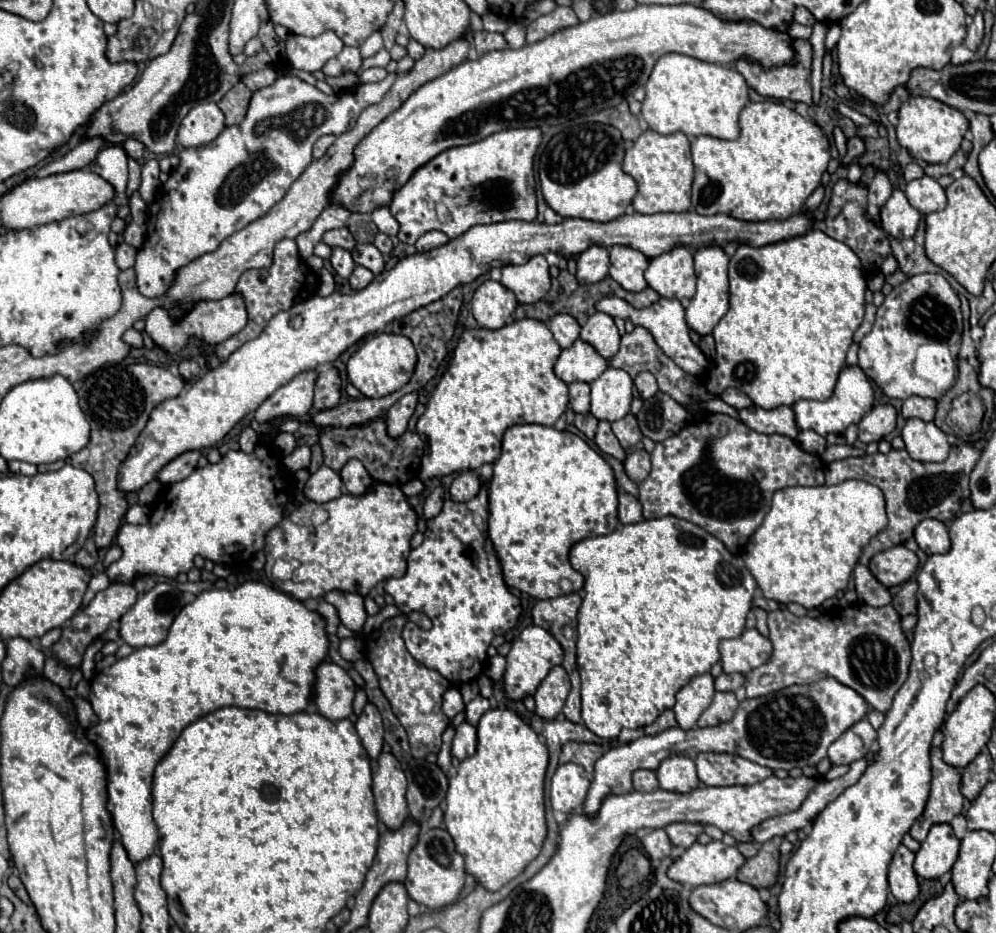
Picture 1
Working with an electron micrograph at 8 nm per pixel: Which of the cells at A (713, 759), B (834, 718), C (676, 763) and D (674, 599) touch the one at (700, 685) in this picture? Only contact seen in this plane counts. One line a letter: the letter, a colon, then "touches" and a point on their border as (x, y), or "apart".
A: apart
B: touches (686, 728)
C: apart
D: touches (685, 685)

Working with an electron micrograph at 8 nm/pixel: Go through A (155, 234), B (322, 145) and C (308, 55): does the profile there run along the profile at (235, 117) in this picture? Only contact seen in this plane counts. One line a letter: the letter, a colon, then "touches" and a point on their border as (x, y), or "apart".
A: touches (245, 113)
B: apart
C: apart

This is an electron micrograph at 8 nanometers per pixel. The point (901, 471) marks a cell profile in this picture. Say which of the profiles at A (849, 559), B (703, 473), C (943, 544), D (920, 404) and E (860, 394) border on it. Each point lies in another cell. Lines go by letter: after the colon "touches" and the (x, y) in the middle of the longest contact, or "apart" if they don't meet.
A: touches (885, 506)
B: touches (824, 473)
C: touches (928, 518)
D: apart
E: apart

